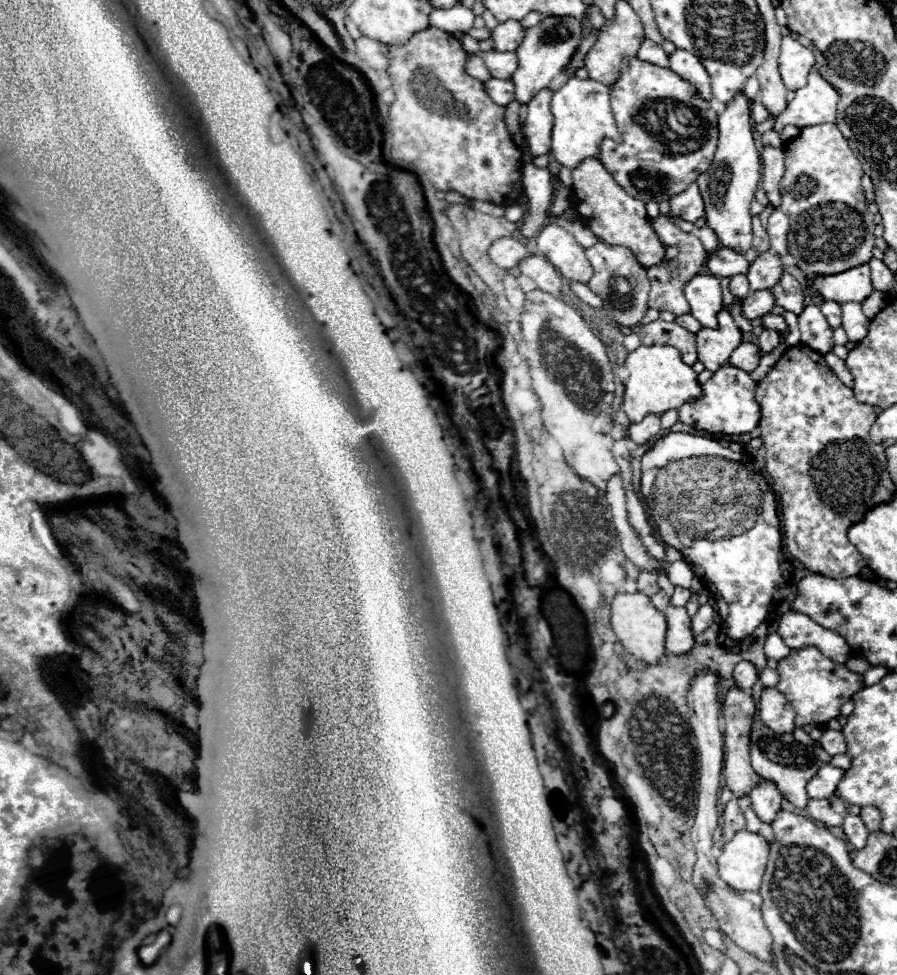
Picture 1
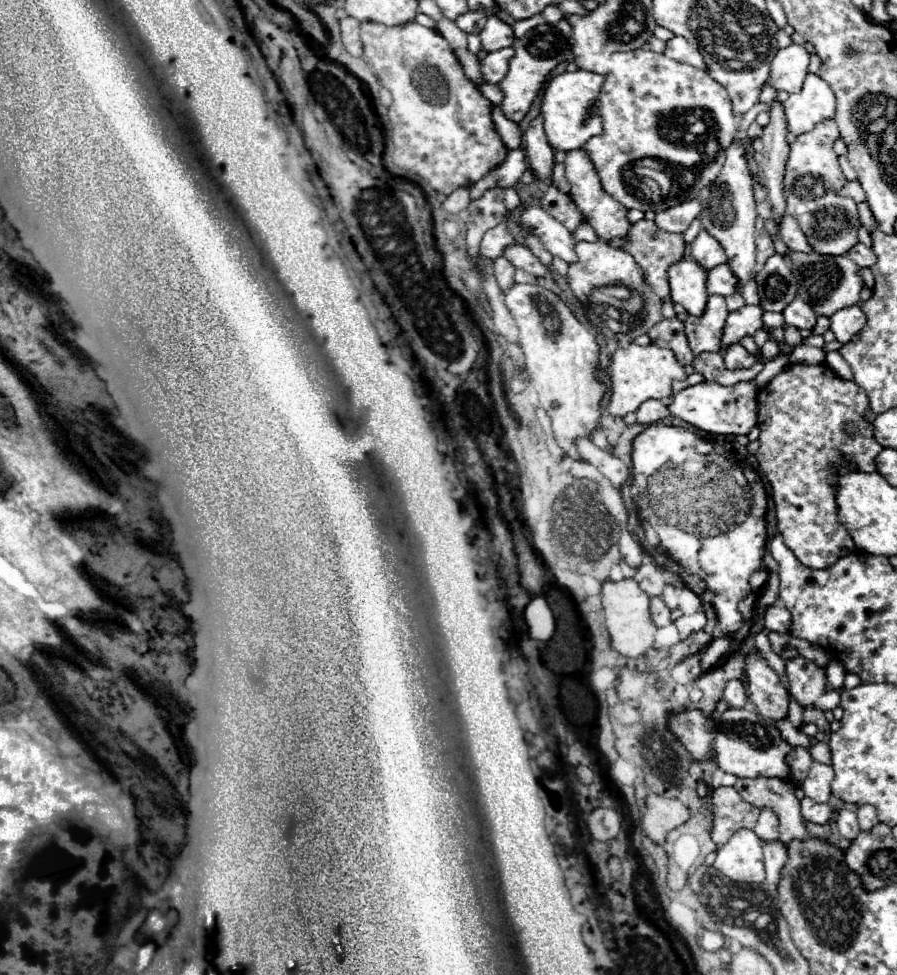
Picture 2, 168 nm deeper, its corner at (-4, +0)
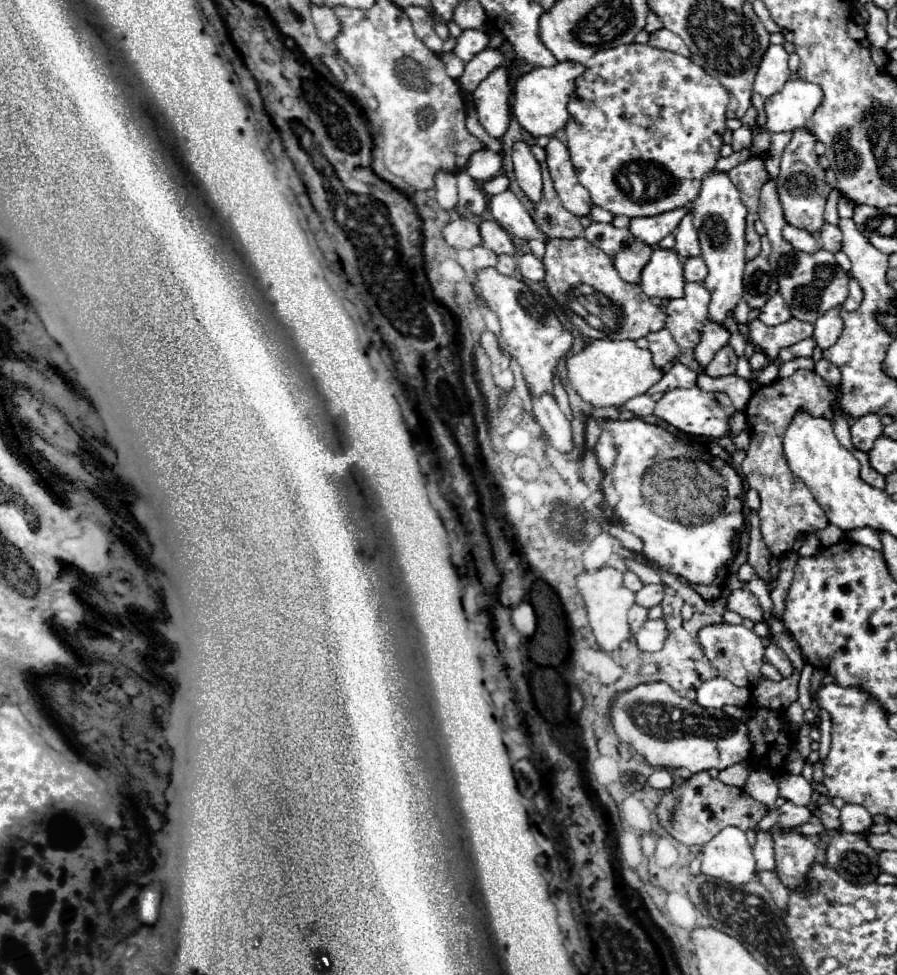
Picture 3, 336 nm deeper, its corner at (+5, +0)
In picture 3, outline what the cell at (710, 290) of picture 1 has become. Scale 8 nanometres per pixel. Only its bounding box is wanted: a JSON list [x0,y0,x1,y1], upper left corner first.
[641,248,685,300]

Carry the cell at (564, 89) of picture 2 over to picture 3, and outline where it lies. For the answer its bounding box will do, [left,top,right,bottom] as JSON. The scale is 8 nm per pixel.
[513,62,585,138]

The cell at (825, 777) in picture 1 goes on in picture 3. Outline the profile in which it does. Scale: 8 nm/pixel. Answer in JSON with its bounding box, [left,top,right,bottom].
[779,776,813,806]

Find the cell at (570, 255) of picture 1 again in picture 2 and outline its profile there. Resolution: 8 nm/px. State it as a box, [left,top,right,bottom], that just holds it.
[520,204,576,264]

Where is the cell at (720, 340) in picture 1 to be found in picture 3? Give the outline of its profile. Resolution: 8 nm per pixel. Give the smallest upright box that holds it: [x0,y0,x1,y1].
[667,284,709,350]

